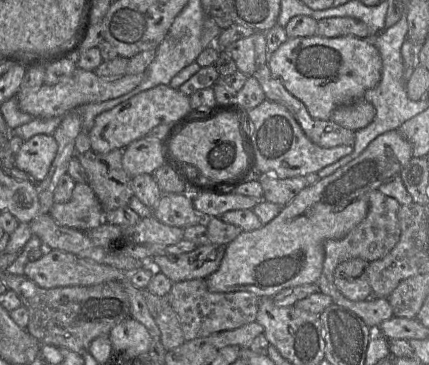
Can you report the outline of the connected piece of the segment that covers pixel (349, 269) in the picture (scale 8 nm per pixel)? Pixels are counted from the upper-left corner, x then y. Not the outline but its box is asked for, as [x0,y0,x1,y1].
[333,258,372,301]

